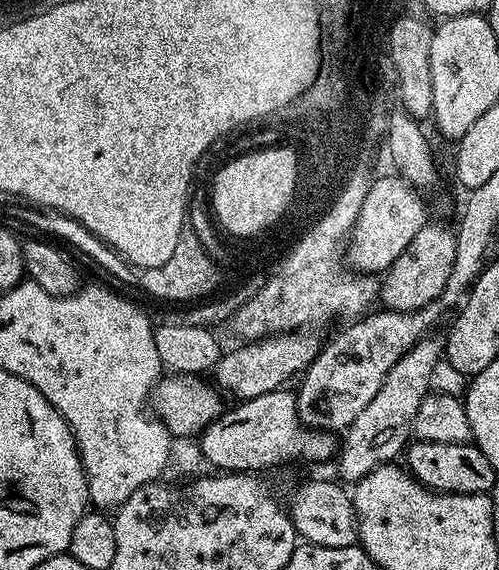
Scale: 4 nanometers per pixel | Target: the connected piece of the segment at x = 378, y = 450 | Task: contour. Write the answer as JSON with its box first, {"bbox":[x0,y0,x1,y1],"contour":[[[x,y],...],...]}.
{"bbox":[337,336,445,482],"contour":[[[420,336],[406,353],[399,356],[385,375],[377,395],[373,395],[370,400],[369,407],[365,407],[365,411],[361,411],[361,415],[357,415],[357,419],[353,419],[351,426],[342,434],[337,462],[339,461],[338,476],[344,482],[357,482],[369,475],[369,471],[373,471],[378,465],[394,462],[398,458],[395,456],[404,452],[413,433],[417,407],[431,389],[433,367],[437,367],[445,353],[444,338],[431,336]]]}

